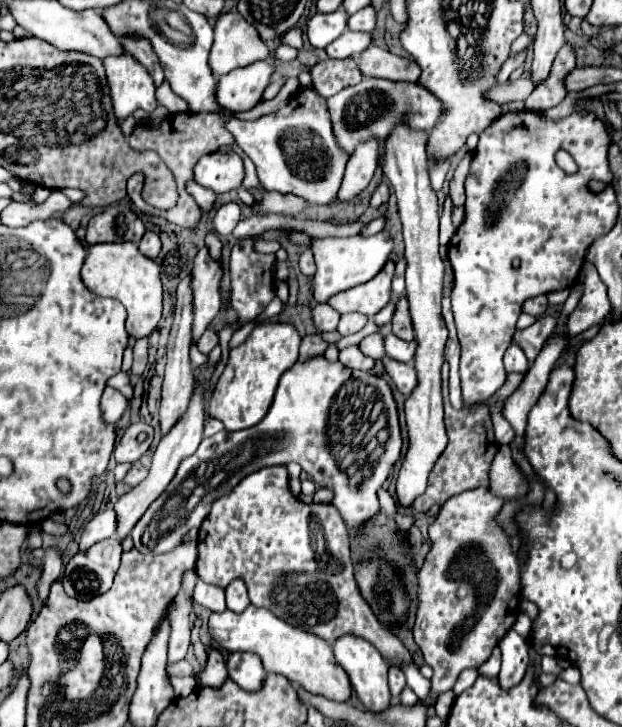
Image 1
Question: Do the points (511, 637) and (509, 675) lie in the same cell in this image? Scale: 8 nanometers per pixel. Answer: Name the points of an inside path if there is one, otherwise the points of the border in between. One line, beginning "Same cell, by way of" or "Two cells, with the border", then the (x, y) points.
Same cell, by way of (510, 656)

